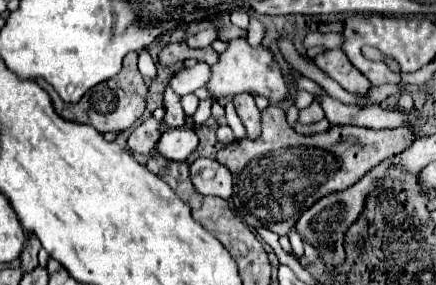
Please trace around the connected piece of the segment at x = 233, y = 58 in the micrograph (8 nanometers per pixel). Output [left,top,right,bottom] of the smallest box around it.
[193,37,291,129]

